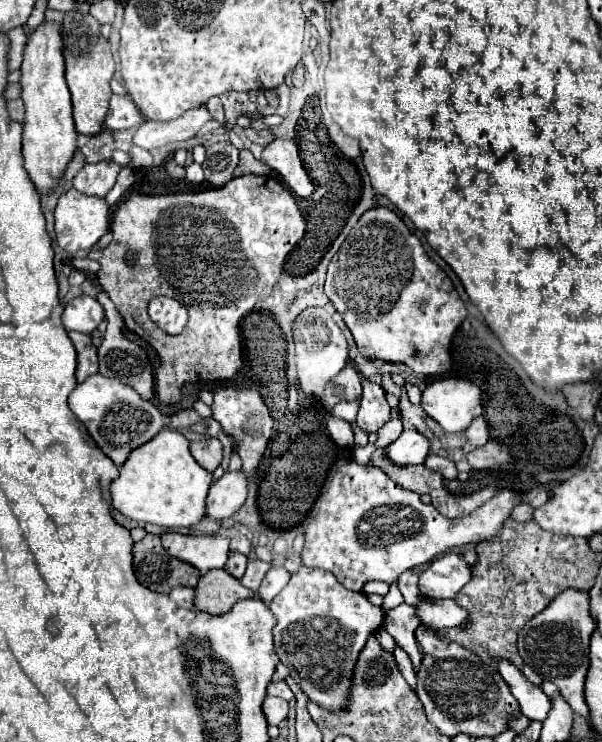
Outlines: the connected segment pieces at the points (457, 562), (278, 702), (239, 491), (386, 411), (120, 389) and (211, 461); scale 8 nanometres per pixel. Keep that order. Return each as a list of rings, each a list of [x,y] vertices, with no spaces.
[[[448,553],[440,559],[434,559],[420,573],[420,593],[422,597],[434,599],[452,599],[460,587],[470,579],[468,563],[460,553]]]
[[[266,697],[262,703],[262,711],[270,725],[278,725],[288,717],[288,703],[278,697]]]
[[[226,471],[218,481],[212,483],[206,499],[206,517],[222,521],[226,517],[232,517],[246,499],[248,493],[248,479],[244,471],[232,473]]]
[[[364,379],[362,389],[362,407],[358,411],[356,425],[366,433],[376,433],[390,419],[390,405],[384,389],[378,383]]]
[[[100,373],[88,377],[84,383],[78,383],[70,393],[68,405],[72,413],[86,425],[96,445],[116,465],[122,465],[134,447],[150,441],[164,427],[164,417],[154,403],[140,399],[140,395],[132,387],[120,383],[118,379],[110,379]]]
[[[208,439],[206,443],[190,443],[190,451],[198,465],[210,473],[222,463],[222,443],[218,439]]]

